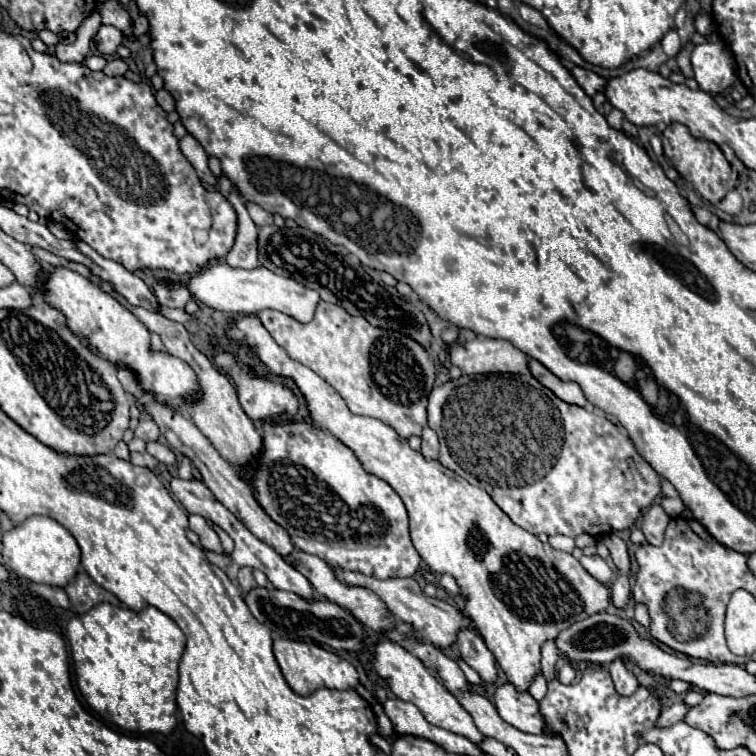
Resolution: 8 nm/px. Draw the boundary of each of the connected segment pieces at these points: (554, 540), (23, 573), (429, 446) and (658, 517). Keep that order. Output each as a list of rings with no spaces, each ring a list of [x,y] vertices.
[[[555,535],[555,537],[549,537],[549,545],[553,549],[559,549],[559,551],[565,551],[565,553],[571,553],[575,549],[575,541],[571,537],[565,537],[565,535]]]
[[[41,515],[29,517],[25,523],[15,525],[13,531],[7,531],[3,535],[1,555],[3,565],[17,577],[27,579],[29,583],[45,583],[53,587],[67,587],[75,579],[81,563],[81,549],[75,537],[55,519]]]
[[[425,427],[421,439],[423,439],[423,445],[421,445],[421,453],[423,453],[423,457],[429,459],[429,461],[439,459],[439,441],[437,441],[435,431],[429,429],[429,427]]]
[[[653,503],[647,509],[647,513],[643,517],[643,523],[641,523],[641,531],[651,545],[661,545],[663,543],[665,529],[667,529],[669,521],[671,521],[671,517],[665,513],[665,509],[659,503]]]

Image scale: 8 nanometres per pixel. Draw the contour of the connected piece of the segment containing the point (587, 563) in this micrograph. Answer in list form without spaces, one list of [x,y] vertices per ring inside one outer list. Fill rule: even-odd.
[[[599,555],[581,557],[581,565],[583,565],[597,581],[601,581],[601,583],[609,583],[613,577],[613,570]]]

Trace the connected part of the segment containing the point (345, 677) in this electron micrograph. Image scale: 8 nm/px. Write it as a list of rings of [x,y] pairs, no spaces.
[[[275,639],[273,643],[273,653],[275,659],[283,671],[285,681],[289,683],[289,687],[297,693],[297,695],[309,695],[315,689],[337,689],[337,691],[345,691],[345,689],[355,689],[359,685],[357,681],[357,671],[355,667],[337,657],[333,651],[327,651],[323,647],[319,647],[317,643],[305,643],[305,641],[291,641],[291,639]]]

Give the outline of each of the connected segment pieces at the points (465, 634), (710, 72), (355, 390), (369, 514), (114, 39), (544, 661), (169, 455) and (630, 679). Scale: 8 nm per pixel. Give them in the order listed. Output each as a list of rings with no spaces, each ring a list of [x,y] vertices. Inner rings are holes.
[[[461,631],[459,633],[459,641],[457,647],[461,651],[463,661],[475,669],[481,675],[481,681],[485,685],[493,685],[497,681],[497,665],[495,665],[495,657],[493,653],[487,649],[485,641],[481,639],[481,635],[473,633],[473,631]]]
[[[723,43],[697,45],[691,53],[691,67],[699,89],[713,95],[729,89],[737,77],[733,53]]]
[[[325,301],[319,303],[315,319],[311,323],[297,323],[293,317],[273,309],[259,311],[257,317],[263,323],[263,327],[271,333],[271,337],[289,353],[289,357],[315,371],[321,379],[325,379],[345,399],[347,407],[353,413],[387,423],[403,439],[409,439],[413,435],[421,437],[421,431],[427,425],[425,407],[427,395],[435,383],[435,367],[429,359],[429,353],[423,347],[417,347],[413,339],[405,339],[405,335],[397,335],[395,331],[381,331],[369,325],[365,319],[349,315],[343,307]]]
[[[263,423],[263,453],[259,457],[259,467],[251,485],[255,487],[255,497],[261,507],[275,507],[275,523],[285,527],[299,551],[317,555],[329,565],[361,571],[377,579],[413,577],[421,567],[421,557],[409,537],[409,519],[401,497],[389,487],[389,483],[365,471],[357,455],[347,445],[343,445],[337,437],[327,435],[321,429],[315,429],[309,423]]]
[[[101,25],[99,33],[95,35],[95,45],[101,55],[113,55],[121,45],[121,41],[123,41],[123,33],[109,25]]]
[[[547,641],[543,647],[541,647],[541,671],[543,671],[543,677],[551,683],[555,677],[557,677],[557,665],[565,665],[565,657],[553,647],[551,641]]]
[[[155,441],[155,443],[147,443],[147,453],[153,455],[159,463],[165,463],[165,465],[175,465],[175,463],[177,463],[173,451],[171,451],[169,447],[161,445],[159,441]]]
[[[611,663],[609,665],[609,671],[611,671],[611,677],[613,677],[613,683],[615,683],[615,691],[617,695],[621,697],[631,697],[639,683],[635,679],[635,675],[625,667],[625,663]]]

